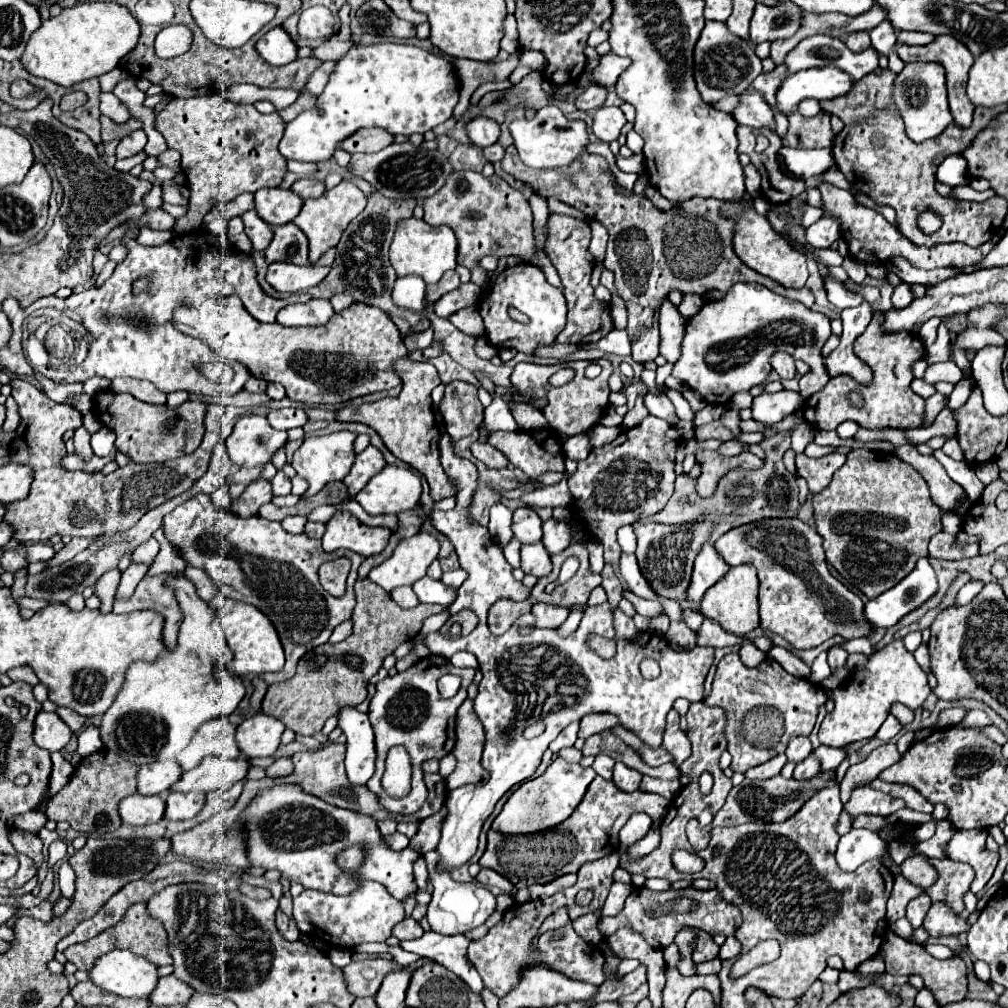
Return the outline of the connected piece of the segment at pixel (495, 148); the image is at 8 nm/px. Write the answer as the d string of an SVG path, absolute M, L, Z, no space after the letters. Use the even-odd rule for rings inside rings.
M494 143L490 147L484 149L484 157L490 161L490 163L496 163L496 161L502 161L504 157L504 147L500 143Z

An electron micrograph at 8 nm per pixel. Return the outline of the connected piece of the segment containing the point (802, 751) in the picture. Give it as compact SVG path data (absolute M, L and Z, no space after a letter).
M792 737L790 743L788 743L788 747L786 747L788 761L794 761L794 763L800 763L810 753L812 753L812 745L810 745L808 737Z

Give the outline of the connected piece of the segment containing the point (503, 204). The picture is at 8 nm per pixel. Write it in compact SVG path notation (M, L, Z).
M454 171L448 177L448 183L432 197L424 201L424 221L428 225L448 225L458 237L458 265L468 267L472 273L472 283L482 287L488 279L488 273L480 267L480 259L484 255L494 257L518 257L520 261L532 259L532 211L528 199L522 191L510 187L498 175L486 179L474 171Z

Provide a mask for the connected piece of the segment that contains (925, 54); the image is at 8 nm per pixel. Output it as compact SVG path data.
M938 35L930 45L922 45L922 47L896 45L896 51L898 51L898 55L900 55L900 59L904 63L934 61L934 63L944 65L949 107L952 115L954 115L954 123L960 123L960 127L968 127L972 123L972 113L974 113L974 105L966 95L966 79L968 79L968 71L970 71L970 67L974 63L974 57L968 51L968 47L964 47L964 43L960 43L958 39L952 39L952 35Z

